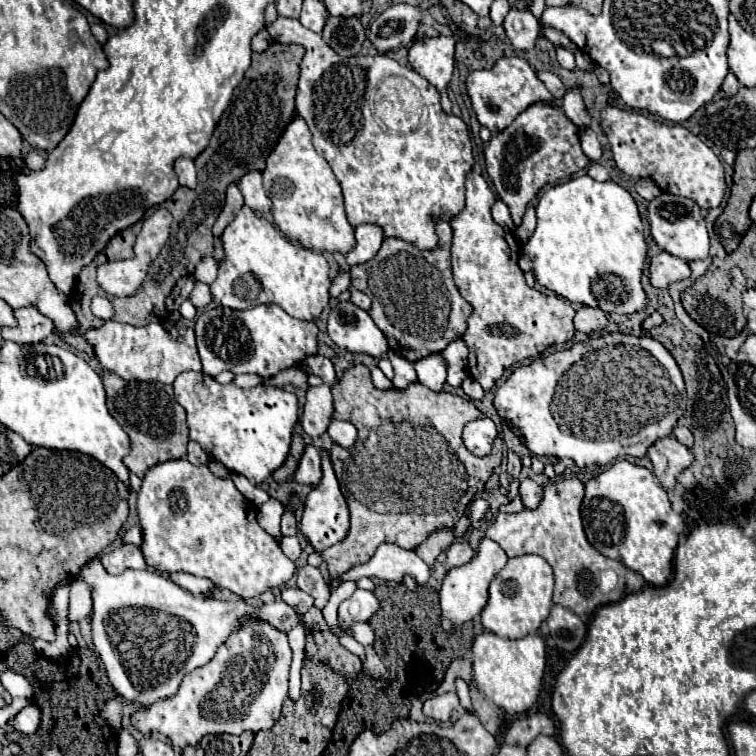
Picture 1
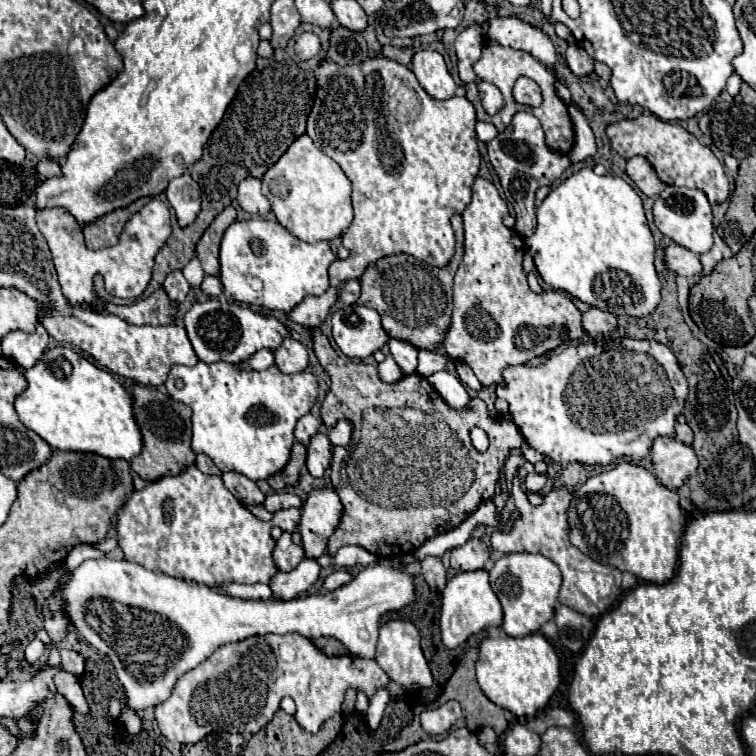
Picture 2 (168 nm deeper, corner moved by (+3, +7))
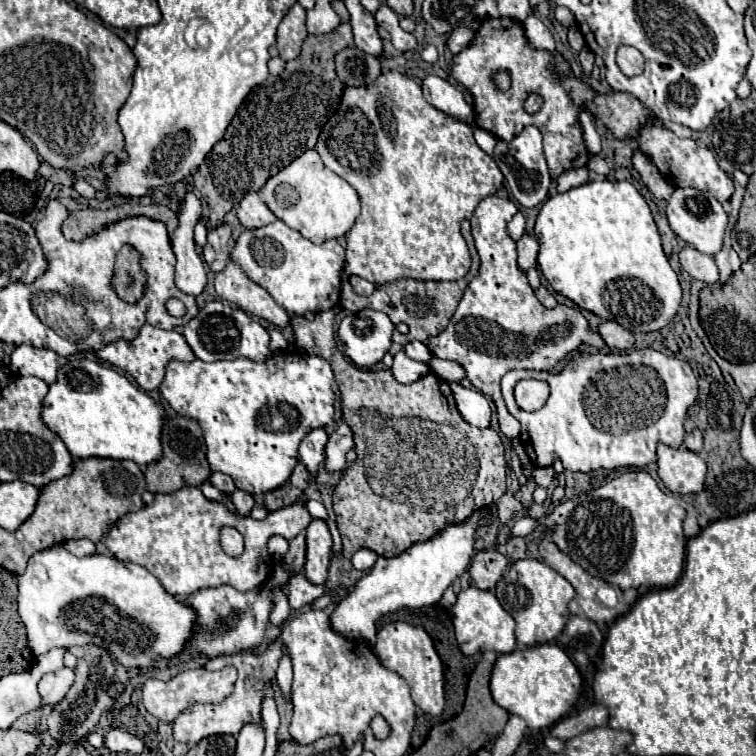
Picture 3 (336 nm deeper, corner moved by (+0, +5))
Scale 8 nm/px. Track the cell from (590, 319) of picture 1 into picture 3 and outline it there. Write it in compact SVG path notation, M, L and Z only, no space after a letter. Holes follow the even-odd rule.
M601 322L599 334L611 350L619 350L619 352L633 350L633 344L635 344L633 334L623 330L623 326L619 326L617 322Z

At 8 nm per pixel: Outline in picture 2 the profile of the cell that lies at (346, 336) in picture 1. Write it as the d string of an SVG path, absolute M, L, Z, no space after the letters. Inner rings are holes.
M342 306L332 312L332 336L348 358L366 358L388 344L380 314L366 306Z

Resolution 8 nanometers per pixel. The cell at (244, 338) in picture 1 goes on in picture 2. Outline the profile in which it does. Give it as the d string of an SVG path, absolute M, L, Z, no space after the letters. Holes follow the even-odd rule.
M210 298L206 302L196 302L184 316L188 338L206 364L212 362L240 362L254 354L256 350L268 348L276 352L284 338L290 338L290 330L272 314L254 312L250 306L240 306L236 302L224 302L220 298Z

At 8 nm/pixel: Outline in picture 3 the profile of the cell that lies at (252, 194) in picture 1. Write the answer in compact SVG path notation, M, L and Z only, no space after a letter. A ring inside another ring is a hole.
M251 192L247 194L239 206L237 206L237 218L241 222L243 228L261 228L261 226L267 226L271 222L275 222L275 214L263 204L263 200L259 198L257 192Z

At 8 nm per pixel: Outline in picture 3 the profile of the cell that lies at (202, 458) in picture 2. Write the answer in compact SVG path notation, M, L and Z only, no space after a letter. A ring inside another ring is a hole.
M215 472L215 474L211 476L211 484L213 484L217 490L221 490L223 494L227 494L227 496L231 496L231 494L235 492L235 484L233 484L231 476L227 476L227 474Z

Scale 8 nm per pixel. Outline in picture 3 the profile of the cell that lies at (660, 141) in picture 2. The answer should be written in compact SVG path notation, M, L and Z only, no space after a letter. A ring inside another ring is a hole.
M647 126L641 130L639 138L639 150L643 154L647 154L655 166L659 168L659 172L663 174L663 178L677 186L677 188L697 188L697 190L707 190L711 192L719 202L727 202L733 194L733 182L727 178L727 174L719 168L715 154L709 148L701 148L697 146L695 140L691 138L679 138L675 136L671 130L663 128L663 126Z

